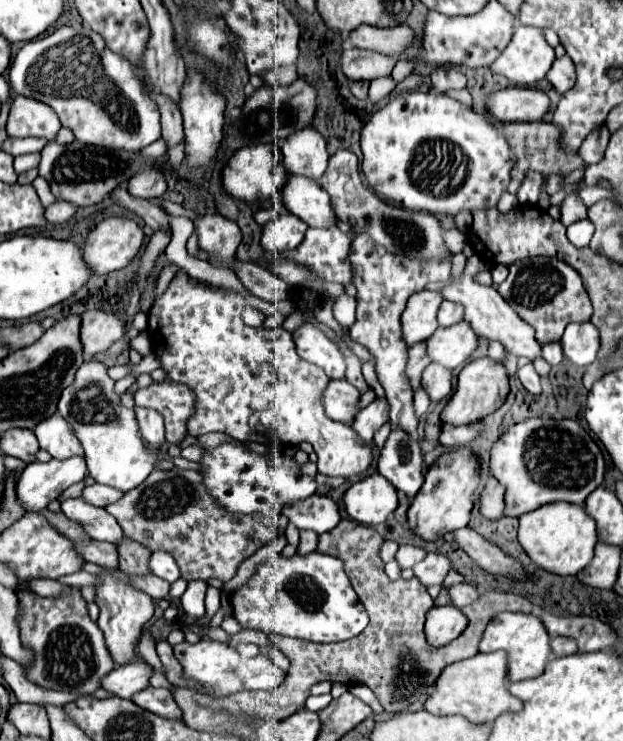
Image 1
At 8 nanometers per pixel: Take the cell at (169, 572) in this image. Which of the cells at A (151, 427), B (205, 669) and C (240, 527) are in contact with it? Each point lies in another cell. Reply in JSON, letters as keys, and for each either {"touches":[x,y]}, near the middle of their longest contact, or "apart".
{"A":"apart","B":"apart","C":{"touches":[173,558]}}

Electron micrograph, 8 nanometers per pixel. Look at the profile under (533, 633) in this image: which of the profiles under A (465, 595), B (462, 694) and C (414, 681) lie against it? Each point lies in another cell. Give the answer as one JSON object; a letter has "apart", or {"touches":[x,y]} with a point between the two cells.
{"A":"apart","B":{"touches":[507,659]},"C":{"touches":[497,615]}}

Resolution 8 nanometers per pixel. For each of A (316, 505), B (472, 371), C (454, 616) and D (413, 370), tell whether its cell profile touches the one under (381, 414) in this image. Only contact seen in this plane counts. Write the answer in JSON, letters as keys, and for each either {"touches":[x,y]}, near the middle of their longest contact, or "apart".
{"A":"apart","B":"apart","C":"apart","D":"apart"}

